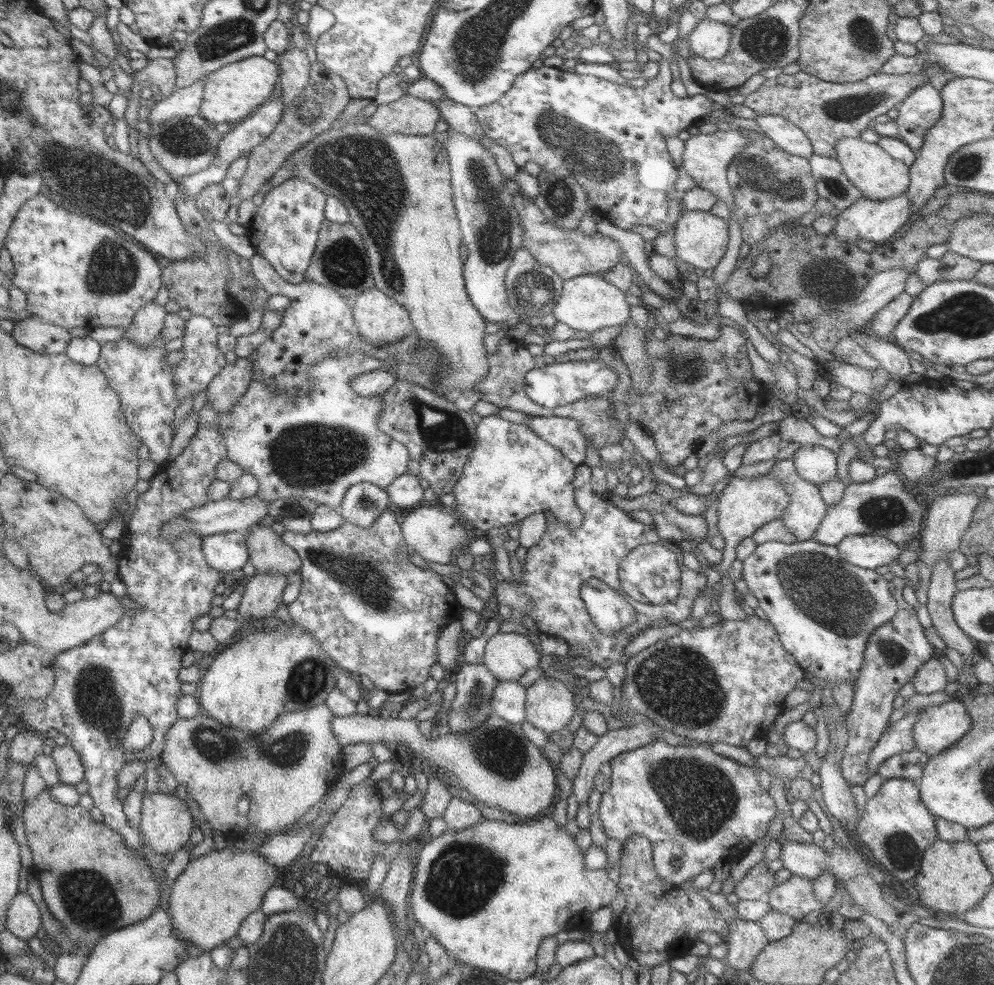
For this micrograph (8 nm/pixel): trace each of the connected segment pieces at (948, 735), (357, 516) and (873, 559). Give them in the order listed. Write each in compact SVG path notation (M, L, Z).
M949 701L923 708L911 728L914 748L928 757L948 749L967 732L971 719L961 701Z
M368 482L349 486L334 510L344 523L358 528L369 528L385 510L399 513L398 508L389 503L384 490Z
M872 535L847 536L835 546L838 558L849 567L873 571L877 567L889 565L898 558L901 546L882 537Z

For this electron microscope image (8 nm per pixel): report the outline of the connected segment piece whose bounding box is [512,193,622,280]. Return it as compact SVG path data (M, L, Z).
M513 194L513 207L519 215L521 225L521 247L531 253L531 257L540 265L549 267L561 280L581 275L602 275L622 260L621 249L617 242L597 231L591 235L583 235L576 229L562 229L543 217L542 212L531 200Z

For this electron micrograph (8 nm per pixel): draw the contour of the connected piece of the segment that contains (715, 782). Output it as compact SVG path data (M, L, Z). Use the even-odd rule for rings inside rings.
M657 739L645 746L622 752L609 761L609 788L603 790L597 808L597 819L607 838L625 843L627 836L643 836L649 840L656 875L671 886L693 880L701 871L711 869L717 860L739 854L741 846L749 846L766 832L769 822L777 815L773 800L757 786L751 767L717 755L708 745L669 745ZM677 858L677 870L671 860Z

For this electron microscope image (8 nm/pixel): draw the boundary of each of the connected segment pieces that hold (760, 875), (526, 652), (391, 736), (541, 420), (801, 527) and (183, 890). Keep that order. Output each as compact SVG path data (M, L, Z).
M759 861L737 882L734 893L741 900L762 900L764 894L775 887L773 874L767 871L766 863Z
M498 631L486 641L480 663L498 681L517 681L524 672L539 666L539 659L527 637Z
M355 712L349 716L333 717L331 732L341 746L384 743L398 749L403 756L427 760L434 769L450 772L459 788L471 794L473 800L506 810L517 816L521 823L549 813L551 802L557 798L555 766L525 738L520 725L507 724L493 714L465 734L448 732L436 739L423 737L413 719L388 718L388 715L379 713L360 715Z
M552 416L527 417L522 426L535 432L535 436L545 440L547 444L551 444L575 466L583 463L585 438L579 432L579 424L575 420Z
M791 458L770 464L768 472L783 485L785 493L789 495L785 513L779 518L784 528L796 542L813 539L827 510L818 488L797 476Z
M234 846L215 849L190 860L183 872L170 884L167 913L177 936L205 953L223 944L228 938L233 938L241 921L249 912L257 910L265 892L273 887L273 881L277 876L275 872L275 865L263 859L259 852L239 850Z

